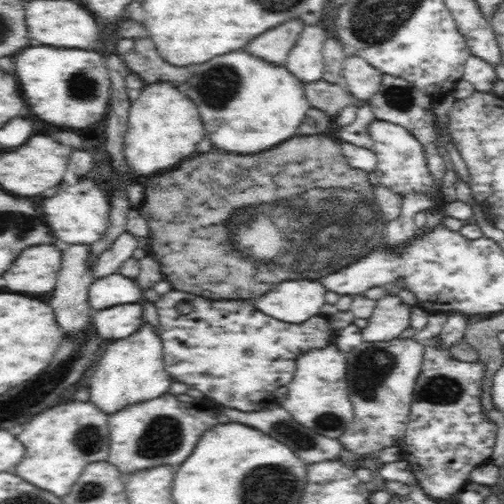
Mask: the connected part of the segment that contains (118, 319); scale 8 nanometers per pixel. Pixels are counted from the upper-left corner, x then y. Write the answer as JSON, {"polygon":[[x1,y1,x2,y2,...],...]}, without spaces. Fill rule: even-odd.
{"polygon":[[138,303,114,305,96,310,92,316,92,324,96,325,104,339,125,339,142,326,142,311,142,304]]}

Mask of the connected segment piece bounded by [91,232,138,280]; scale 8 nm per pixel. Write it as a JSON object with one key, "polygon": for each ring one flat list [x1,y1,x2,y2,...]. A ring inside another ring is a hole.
{"polygon":[[124,232,105,251,99,252,91,268,94,280,118,273,122,263,132,257,132,252,138,246,137,239]]}

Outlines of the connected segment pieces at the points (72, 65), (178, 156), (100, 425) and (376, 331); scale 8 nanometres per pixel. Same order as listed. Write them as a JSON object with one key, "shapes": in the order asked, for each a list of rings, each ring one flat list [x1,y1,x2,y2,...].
{"shapes":[[[30,46,14,58,14,74,32,112,60,128,86,128,109,110,112,84,104,56,94,50,54,50]],[[162,80,145,84,140,96,131,99,123,142,123,159,138,176,150,176,188,158,205,135,203,120,194,101,180,92,172,82]],[[74,398,32,416,17,436,26,453,14,472,34,484,36,489,65,497,86,465,108,460,111,437,107,417,108,414,95,408,90,400]],[[384,294,377,300,376,308,368,320,368,324,362,329,362,338,366,342,387,341,398,337,401,332,409,325,410,307,400,302,398,296]]]}

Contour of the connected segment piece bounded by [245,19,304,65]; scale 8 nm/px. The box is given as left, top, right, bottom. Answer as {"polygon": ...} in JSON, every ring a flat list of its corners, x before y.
{"polygon":[[298,19,284,22,286,26,276,26,254,38,245,48,251,56,266,60,269,64,284,65,286,57,298,40,304,23]]}

